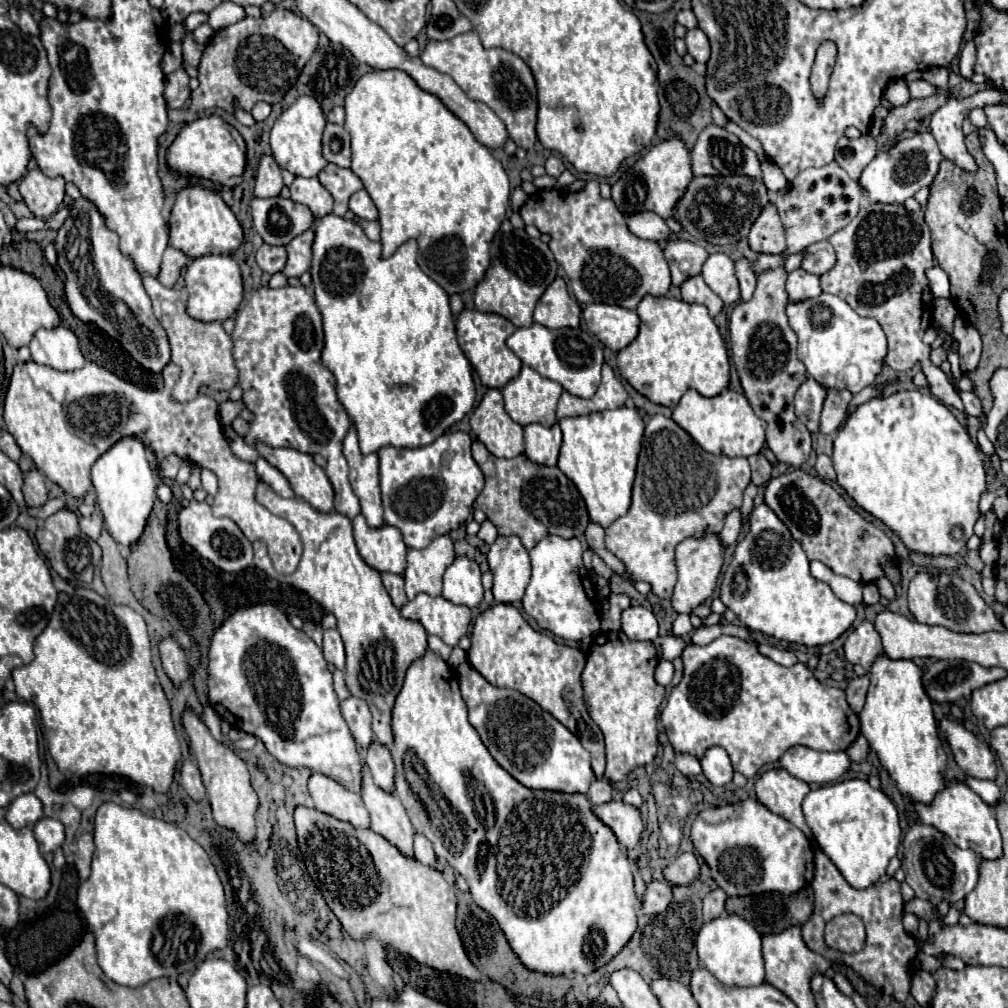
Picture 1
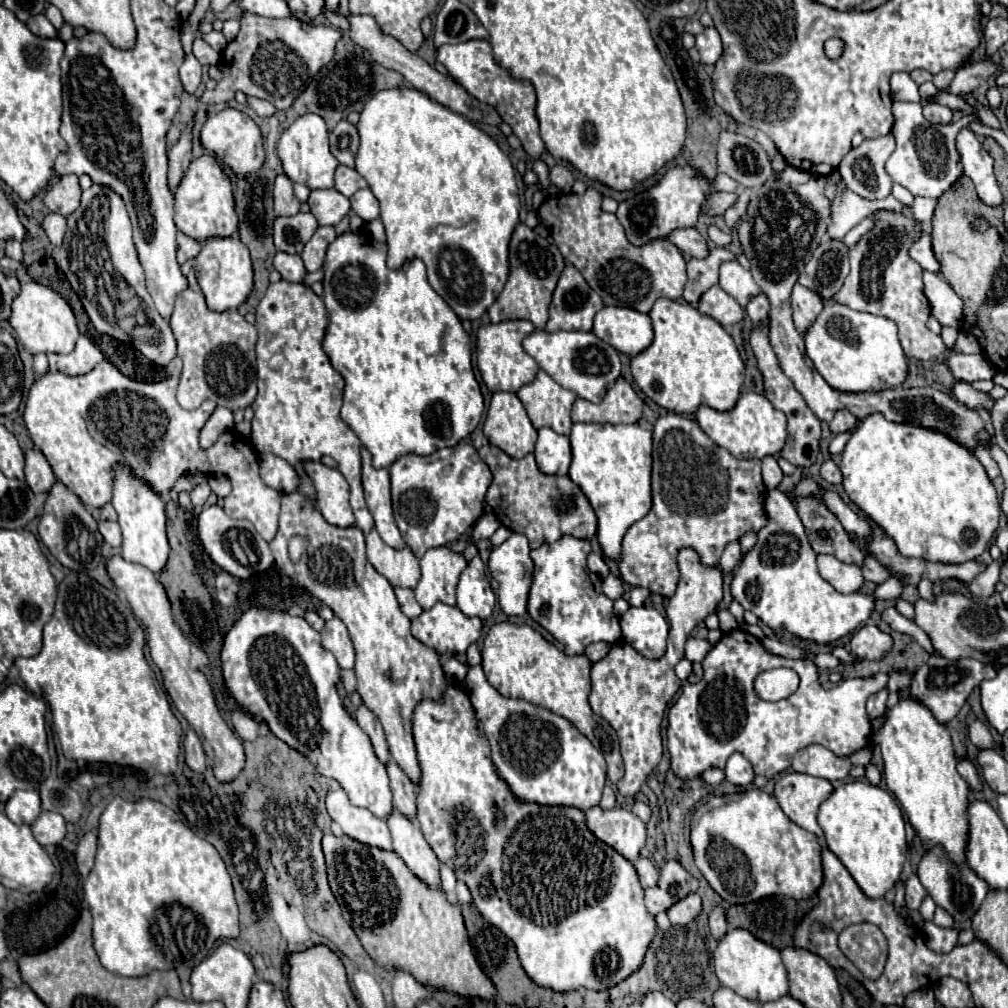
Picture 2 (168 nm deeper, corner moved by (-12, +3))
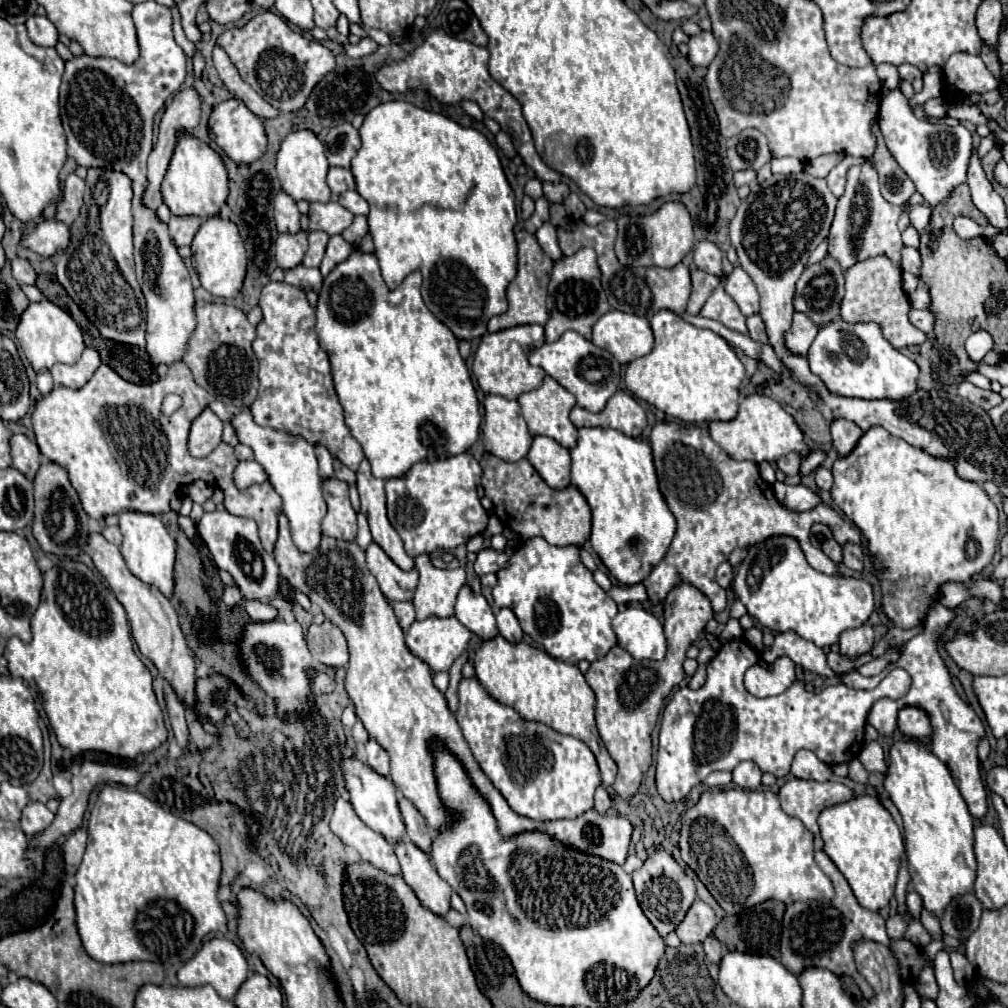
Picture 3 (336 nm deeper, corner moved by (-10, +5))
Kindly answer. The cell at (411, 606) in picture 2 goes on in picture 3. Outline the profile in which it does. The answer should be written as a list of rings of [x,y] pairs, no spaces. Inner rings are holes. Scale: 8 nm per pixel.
[[[402,601],[402,603],[392,603],[392,607],[394,607],[394,611],[396,611],[396,617],[398,617],[398,621],[400,621],[402,629],[404,629],[404,631],[408,631],[408,627],[412,625],[412,621],[416,619],[414,605],[412,605],[412,603]]]

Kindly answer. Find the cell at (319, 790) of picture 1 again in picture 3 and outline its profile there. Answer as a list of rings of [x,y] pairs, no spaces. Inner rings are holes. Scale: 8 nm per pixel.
[[[342,797],[334,803],[330,829],[340,837],[347,854],[354,861],[364,859],[374,867],[384,869],[386,873],[400,873],[392,845],[384,839],[384,835],[378,835],[368,825],[364,825],[364,821],[354,813],[352,805]]]

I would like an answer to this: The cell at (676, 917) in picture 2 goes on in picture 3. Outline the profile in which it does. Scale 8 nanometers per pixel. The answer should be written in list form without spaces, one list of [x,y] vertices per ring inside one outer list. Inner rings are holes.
[[[696,899],[690,911],[686,913],[686,919],[676,927],[676,935],[682,943],[702,943],[706,935],[716,927],[716,915],[710,905]]]

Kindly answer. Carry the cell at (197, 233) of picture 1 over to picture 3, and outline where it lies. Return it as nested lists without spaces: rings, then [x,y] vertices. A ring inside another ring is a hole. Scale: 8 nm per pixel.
[[[180,133],[174,157],[162,181],[162,197],[172,215],[178,217],[194,215],[200,219],[208,219],[220,215],[220,207],[226,203],[228,197],[228,175],[220,155],[208,143]]]

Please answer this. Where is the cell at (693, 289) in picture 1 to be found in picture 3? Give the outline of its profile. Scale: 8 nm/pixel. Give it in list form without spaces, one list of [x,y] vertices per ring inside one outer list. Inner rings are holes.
[[[723,258],[723,270],[725,276],[720,280],[720,285],[714,289],[714,293],[708,297],[708,301],[704,303],[700,315],[708,317],[708,319],[716,319],[716,321],[724,323],[728,329],[734,329],[734,331],[746,335],[748,333],[748,329],[746,329],[746,317],[738,311],[738,305],[724,291],[725,278],[733,270],[733,266],[727,258]]]

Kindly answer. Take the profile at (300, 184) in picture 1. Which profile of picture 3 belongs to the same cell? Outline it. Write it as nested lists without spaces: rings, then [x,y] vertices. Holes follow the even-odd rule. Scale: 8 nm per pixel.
[[[334,199],[330,203],[312,203],[308,217],[312,231],[320,229],[326,231],[328,235],[342,233],[354,219],[354,215]]]

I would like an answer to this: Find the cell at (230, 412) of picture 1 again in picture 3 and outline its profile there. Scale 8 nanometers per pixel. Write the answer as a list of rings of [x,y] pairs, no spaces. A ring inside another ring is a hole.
[[[204,409],[192,423],[188,449],[194,457],[206,457],[214,447],[222,443],[222,427],[224,423],[212,409]]]

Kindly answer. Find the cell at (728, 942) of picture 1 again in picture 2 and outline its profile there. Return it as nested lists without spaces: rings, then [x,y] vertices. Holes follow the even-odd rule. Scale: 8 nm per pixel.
[[[730,929],[714,951],[714,969],[720,985],[732,989],[750,1001],[776,1001],[788,995],[788,971],[780,959],[780,951],[756,941],[746,929]]]

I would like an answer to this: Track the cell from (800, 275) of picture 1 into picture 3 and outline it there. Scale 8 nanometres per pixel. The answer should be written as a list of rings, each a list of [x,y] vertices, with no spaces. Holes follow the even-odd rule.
[[[796,313],[796,315],[794,315],[794,323],[792,323],[790,331],[786,333],[786,347],[788,347],[792,353],[806,355],[810,343],[812,343],[814,337],[816,337],[816,333],[818,333],[816,323],[814,323],[808,315]]]

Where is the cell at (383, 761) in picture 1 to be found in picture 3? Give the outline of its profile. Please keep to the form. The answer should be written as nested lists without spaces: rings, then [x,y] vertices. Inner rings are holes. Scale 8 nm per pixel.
[[[404,797],[398,799],[400,805],[400,813],[406,825],[406,837],[416,843],[422,851],[430,851],[430,843],[434,837],[434,831],[430,831],[430,827],[426,827],[426,819],[422,819],[422,813]]]

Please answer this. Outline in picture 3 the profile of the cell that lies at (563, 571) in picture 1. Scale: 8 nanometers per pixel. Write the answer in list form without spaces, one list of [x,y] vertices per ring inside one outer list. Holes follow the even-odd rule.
[[[542,537],[522,541],[520,551],[516,547],[510,559],[510,565],[498,571],[498,585],[494,587],[492,595],[494,595],[494,603],[498,607],[510,607],[516,613],[524,633],[528,633],[536,643],[540,643],[556,659],[568,661],[568,663],[578,663],[582,659],[594,661],[598,657],[604,657],[616,645],[612,619],[616,617],[618,607],[612,601],[612,597],[594,581],[592,573],[582,565],[578,545],[556,547],[556,545],[548,545]]]

